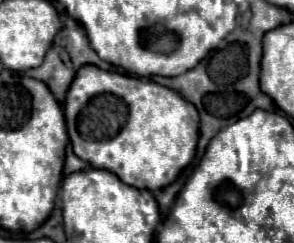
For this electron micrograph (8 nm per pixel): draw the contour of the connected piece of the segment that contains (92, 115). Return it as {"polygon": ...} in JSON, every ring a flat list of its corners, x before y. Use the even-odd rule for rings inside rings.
{"polygon":[[84,65,66,95,64,117,74,153,96,169,116,173,136,189,168,187,196,153,200,123,196,107,154,81]]}

